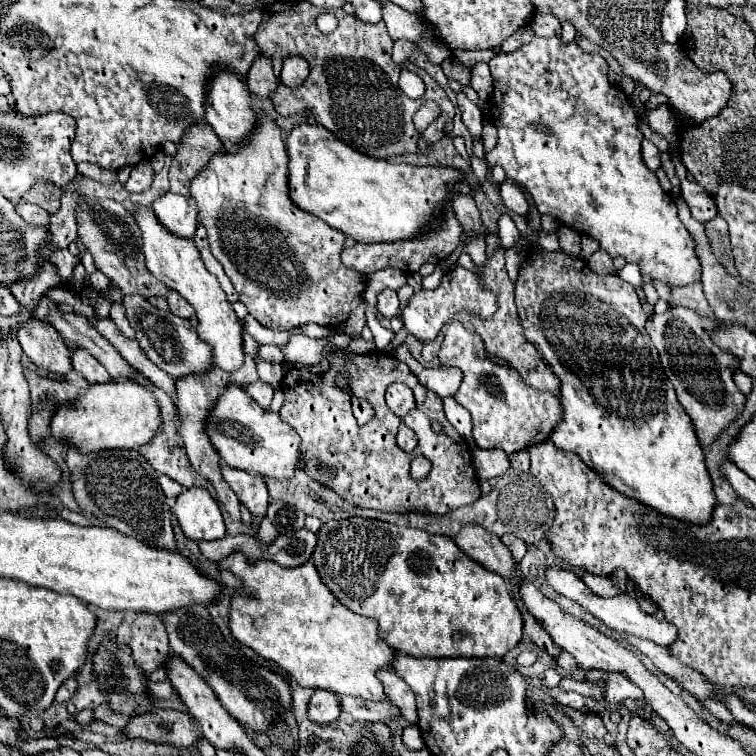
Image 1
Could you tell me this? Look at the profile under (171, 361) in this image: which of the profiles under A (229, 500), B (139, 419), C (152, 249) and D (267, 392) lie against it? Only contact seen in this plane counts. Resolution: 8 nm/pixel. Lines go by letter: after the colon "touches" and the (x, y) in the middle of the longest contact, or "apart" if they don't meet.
A: touches (195, 374)
B: apart
C: touches (207, 343)
D: apart

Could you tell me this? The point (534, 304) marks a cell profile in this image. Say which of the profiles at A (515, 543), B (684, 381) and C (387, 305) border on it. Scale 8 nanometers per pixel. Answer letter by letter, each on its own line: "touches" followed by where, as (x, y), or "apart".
A: apart
B: touches (672, 384)
C: apart

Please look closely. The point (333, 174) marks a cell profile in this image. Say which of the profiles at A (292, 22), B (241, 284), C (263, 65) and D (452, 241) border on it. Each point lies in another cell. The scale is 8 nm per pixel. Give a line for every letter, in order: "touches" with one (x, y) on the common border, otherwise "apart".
A: touches (348, 144)
B: touches (298, 206)
C: apart
D: touches (407, 238)

